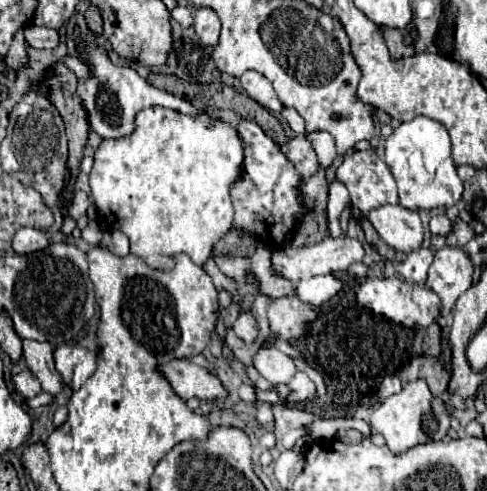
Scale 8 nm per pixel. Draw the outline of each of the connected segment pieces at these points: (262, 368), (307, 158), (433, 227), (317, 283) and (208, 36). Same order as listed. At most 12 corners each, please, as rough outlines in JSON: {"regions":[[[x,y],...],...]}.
{"regions":[[[264,347],[254,367],[272,385],[288,383],[296,373],[290,357]],[[306,135],[288,139],[280,151],[296,167],[300,183],[318,169]],[[446,213],[430,219],[432,235],[448,237],[456,227]],[[332,275],[312,277],[296,285],[310,305],[320,305],[344,287]],[[196,9],[194,29],[204,45],[218,45],[220,19],[212,9]]]}

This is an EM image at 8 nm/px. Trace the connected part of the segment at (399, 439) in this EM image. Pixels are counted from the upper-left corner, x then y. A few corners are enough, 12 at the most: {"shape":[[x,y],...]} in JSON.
{"shape":[[418,379],[372,413],[372,429],[402,455],[442,441],[450,415]]}

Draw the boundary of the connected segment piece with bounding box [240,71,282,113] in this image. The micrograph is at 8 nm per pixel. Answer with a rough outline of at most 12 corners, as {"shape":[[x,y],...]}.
{"shape":[[256,71],[240,77],[244,91],[272,113],[280,113],[270,81]]}

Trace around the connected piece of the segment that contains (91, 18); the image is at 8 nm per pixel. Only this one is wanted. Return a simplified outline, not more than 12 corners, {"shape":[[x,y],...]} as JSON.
{"shape":[[94,5],[86,11],[86,23],[94,33],[102,31],[102,19]]}

